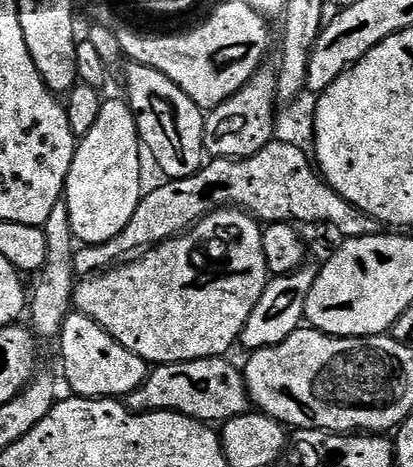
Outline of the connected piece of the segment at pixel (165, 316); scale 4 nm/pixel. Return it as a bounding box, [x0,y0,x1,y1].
[74,209,267,364]

